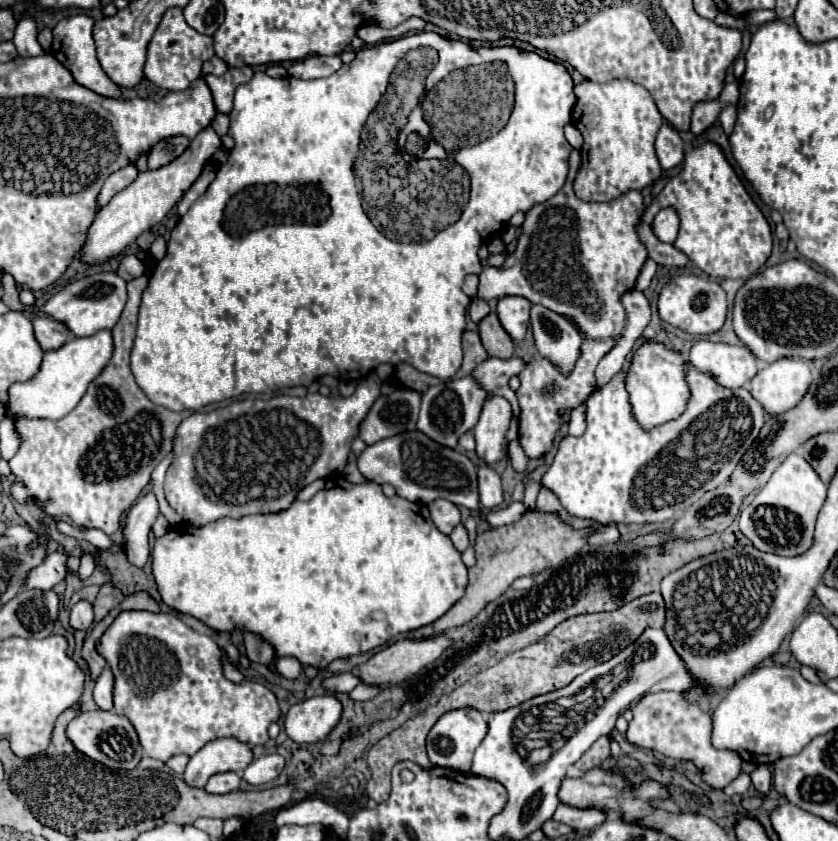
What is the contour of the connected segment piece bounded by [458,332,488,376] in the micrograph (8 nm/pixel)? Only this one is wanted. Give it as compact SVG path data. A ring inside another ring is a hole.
M464 332L462 334L462 348L464 348L466 358L464 358L464 364L462 364L460 372L458 372L458 376L468 374L476 364L480 364L480 362L484 362L488 358L478 332Z

